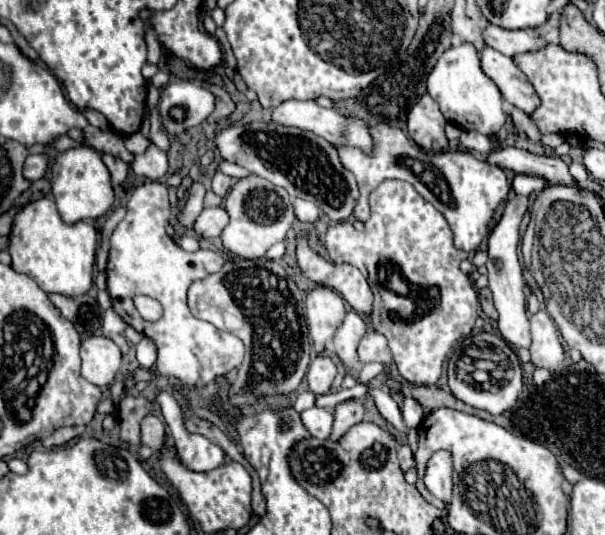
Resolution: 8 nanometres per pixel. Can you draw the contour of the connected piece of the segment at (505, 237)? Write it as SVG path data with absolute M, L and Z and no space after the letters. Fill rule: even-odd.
M510 196L506 200L502 218L498 224L492 228L488 236L488 288L492 290L494 296L494 306L500 314L498 318L498 330L502 338L514 346L514 348L528 348L530 346L530 326L528 326L528 316L526 316L526 298L524 298L524 278L522 278L522 266L518 262L518 244L520 244L520 222L524 212L528 210L528 196Z

